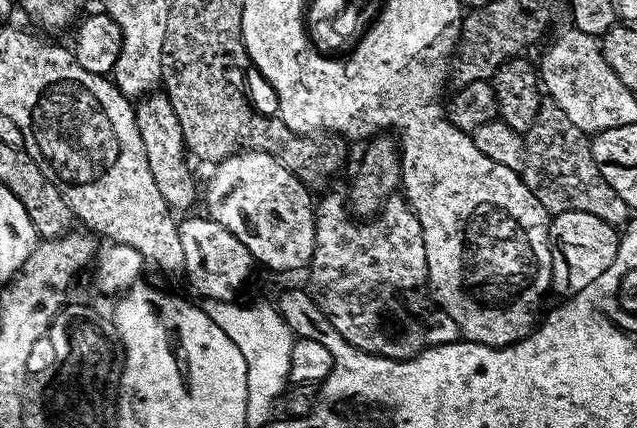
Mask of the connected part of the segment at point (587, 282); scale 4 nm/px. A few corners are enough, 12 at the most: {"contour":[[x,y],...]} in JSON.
{"contour":[[592,212],[550,219],[553,289],[606,276],[620,234]]}

